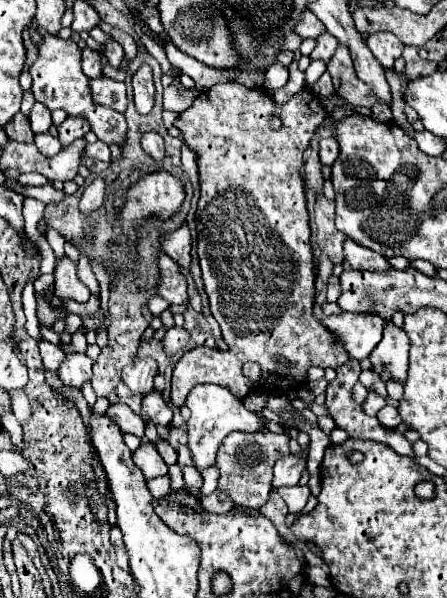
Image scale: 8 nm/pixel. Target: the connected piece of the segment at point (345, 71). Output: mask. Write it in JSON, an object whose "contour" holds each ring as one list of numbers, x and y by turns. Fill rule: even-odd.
{"contour":[[338,48,336,56,332,56,332,64,328,64,328,72,332,76,334,82,334,90,352,106,366,106,372,108,376,102,380,102,376,98,376,94,372,92,372,88,368,88,368,84,364,84,358,76,356,70,352,66,352,58,348,48]]}

